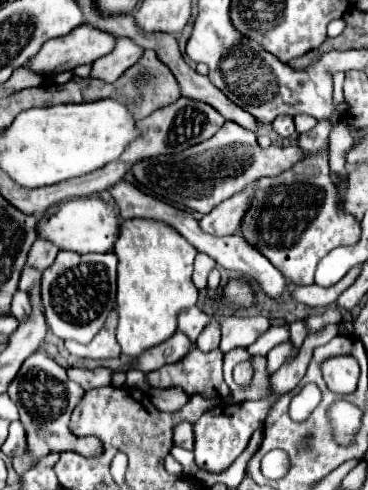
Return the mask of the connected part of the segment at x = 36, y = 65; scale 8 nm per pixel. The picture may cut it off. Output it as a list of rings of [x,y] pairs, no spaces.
[[[79,25],[73,33],[47,41],[43,49],[27,63],[27,67],[41,75],[57,75],[73,71],[77,65],[93,63],[105,57],[115,47],[115,37],[95,27]]]

